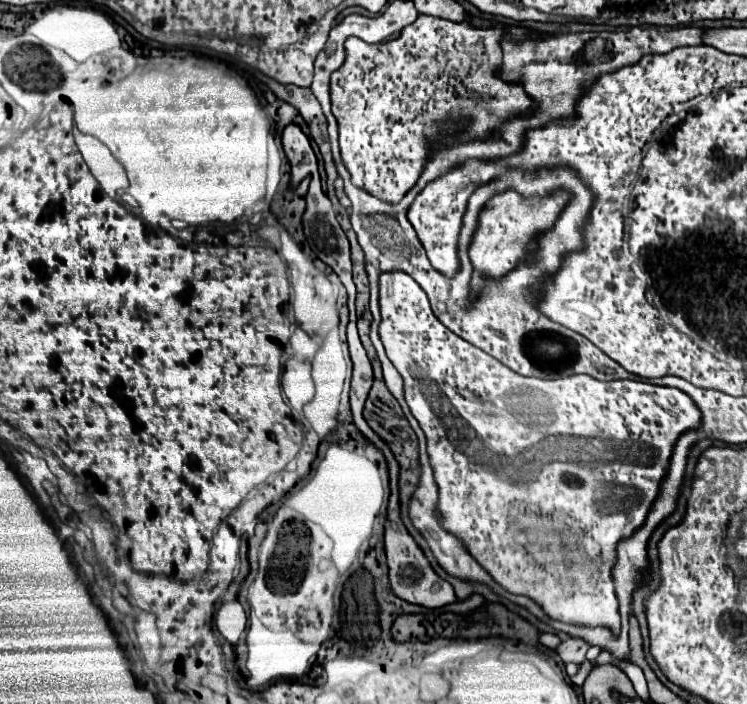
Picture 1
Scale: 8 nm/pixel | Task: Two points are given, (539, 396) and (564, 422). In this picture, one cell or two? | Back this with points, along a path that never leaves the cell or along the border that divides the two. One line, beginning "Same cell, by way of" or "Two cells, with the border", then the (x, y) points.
Same cell, by way of (554, 408)

